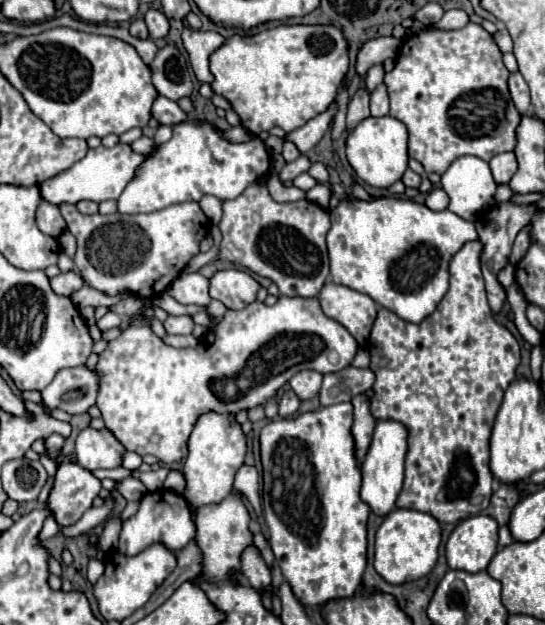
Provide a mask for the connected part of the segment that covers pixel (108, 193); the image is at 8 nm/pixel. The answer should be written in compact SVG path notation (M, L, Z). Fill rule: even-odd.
M117 144L113 148L93 148L87 152L87 156L79 162L75 162L69 170L45 180L39 184L41 198L47 200L53 206L61 204L77 204L81 200L91 200L91 202L103 202L103 200L117 200L125 186L137 176L137 166L145 162L145 154L133 152L129 144Z

